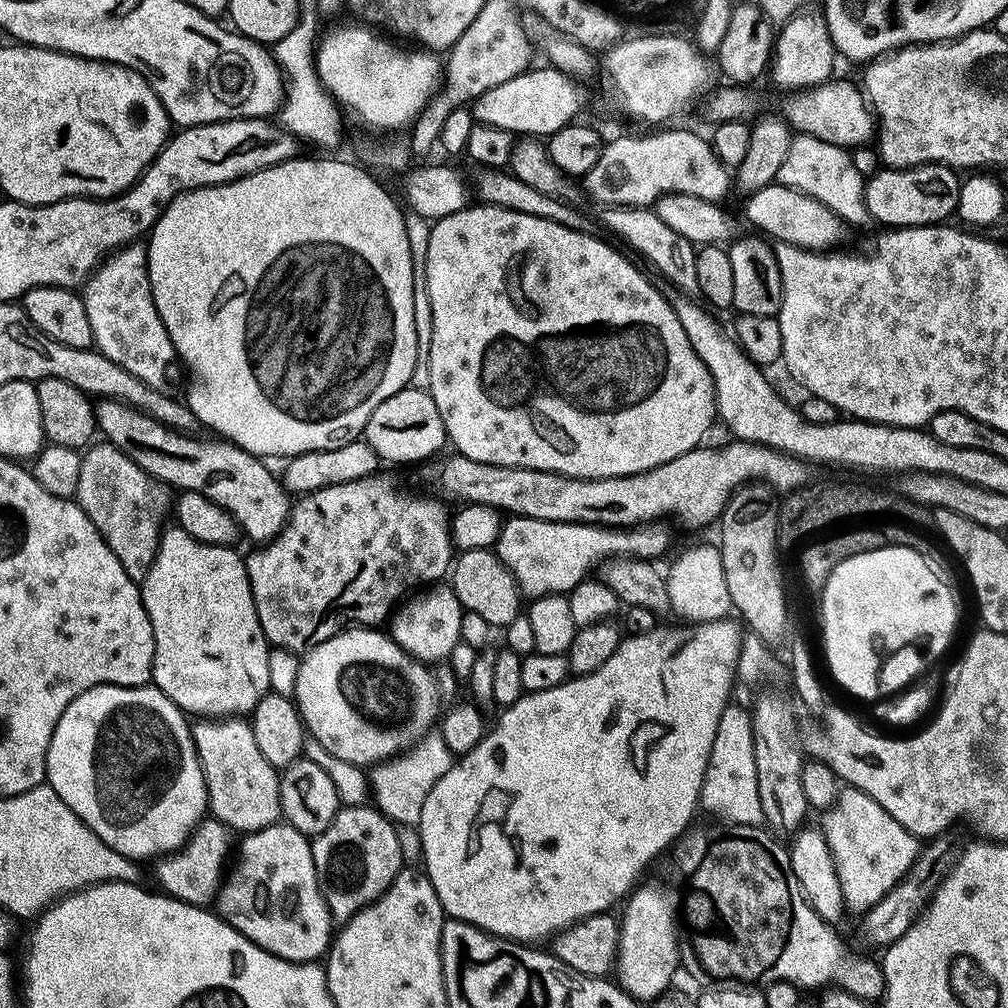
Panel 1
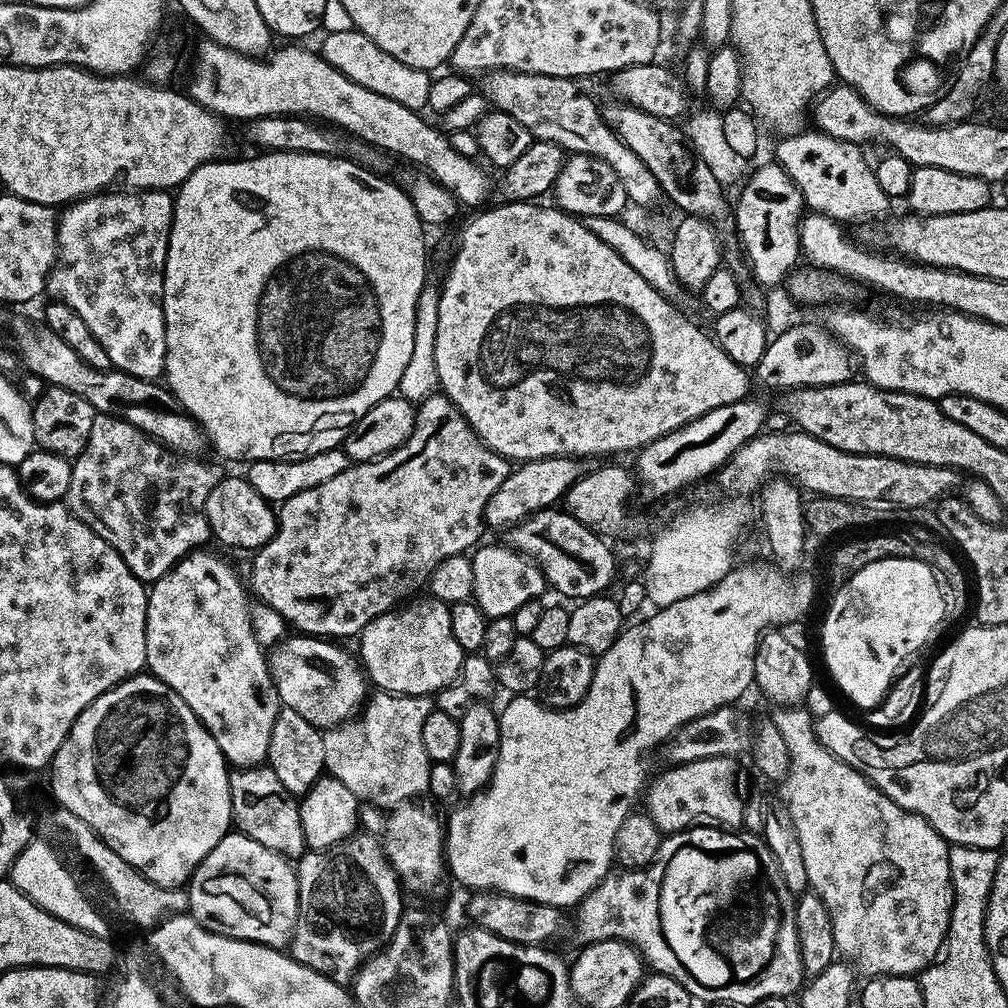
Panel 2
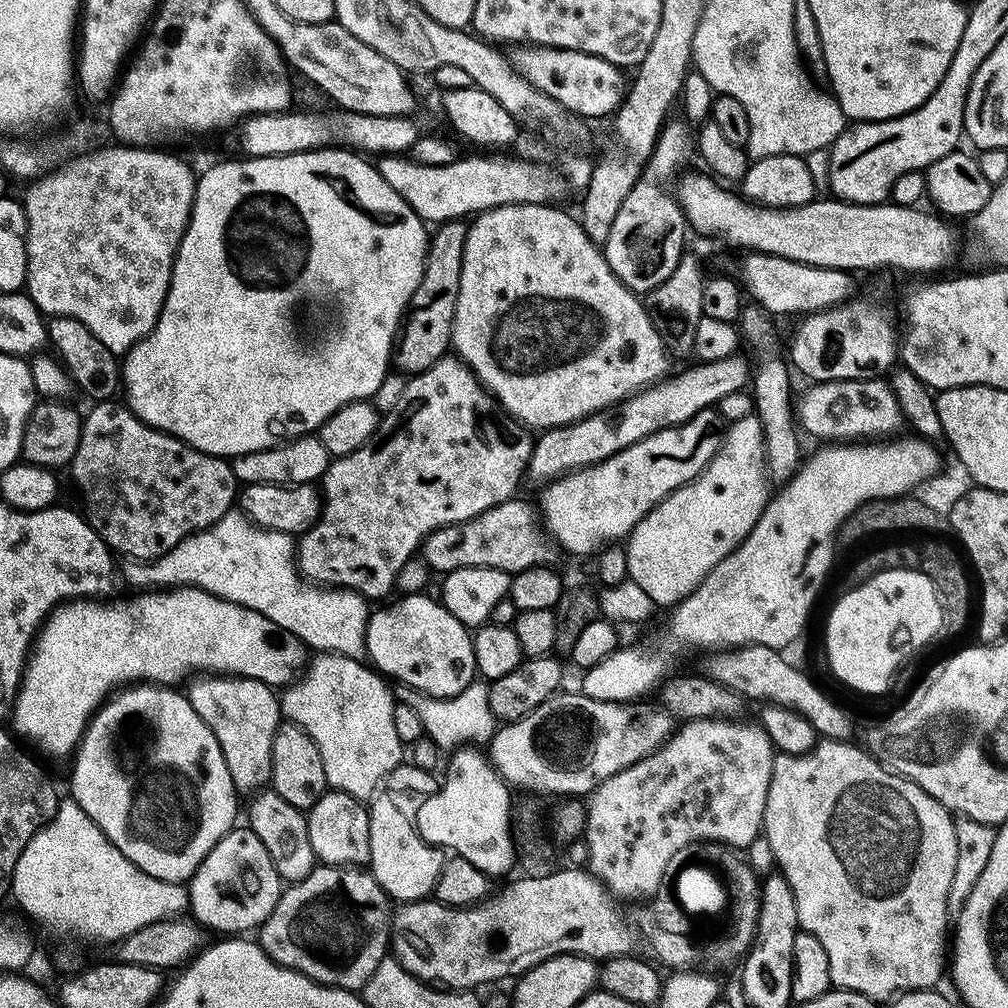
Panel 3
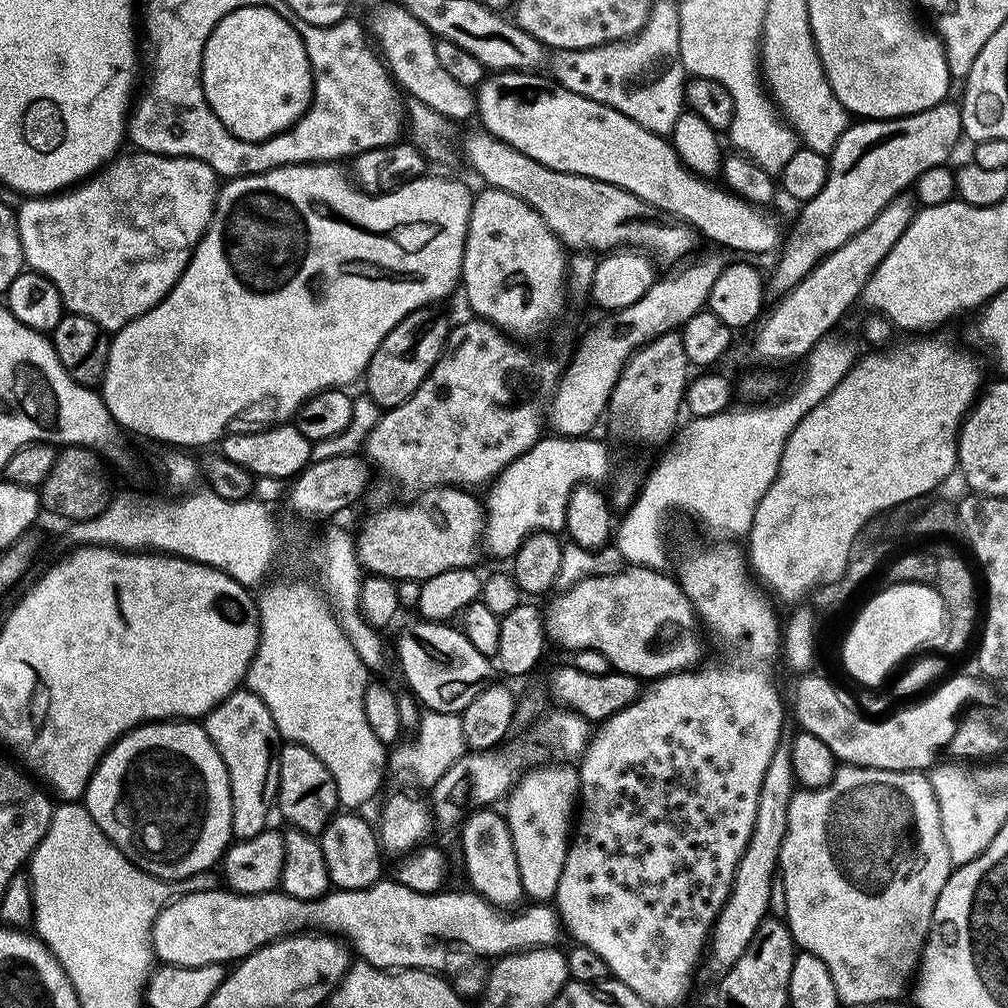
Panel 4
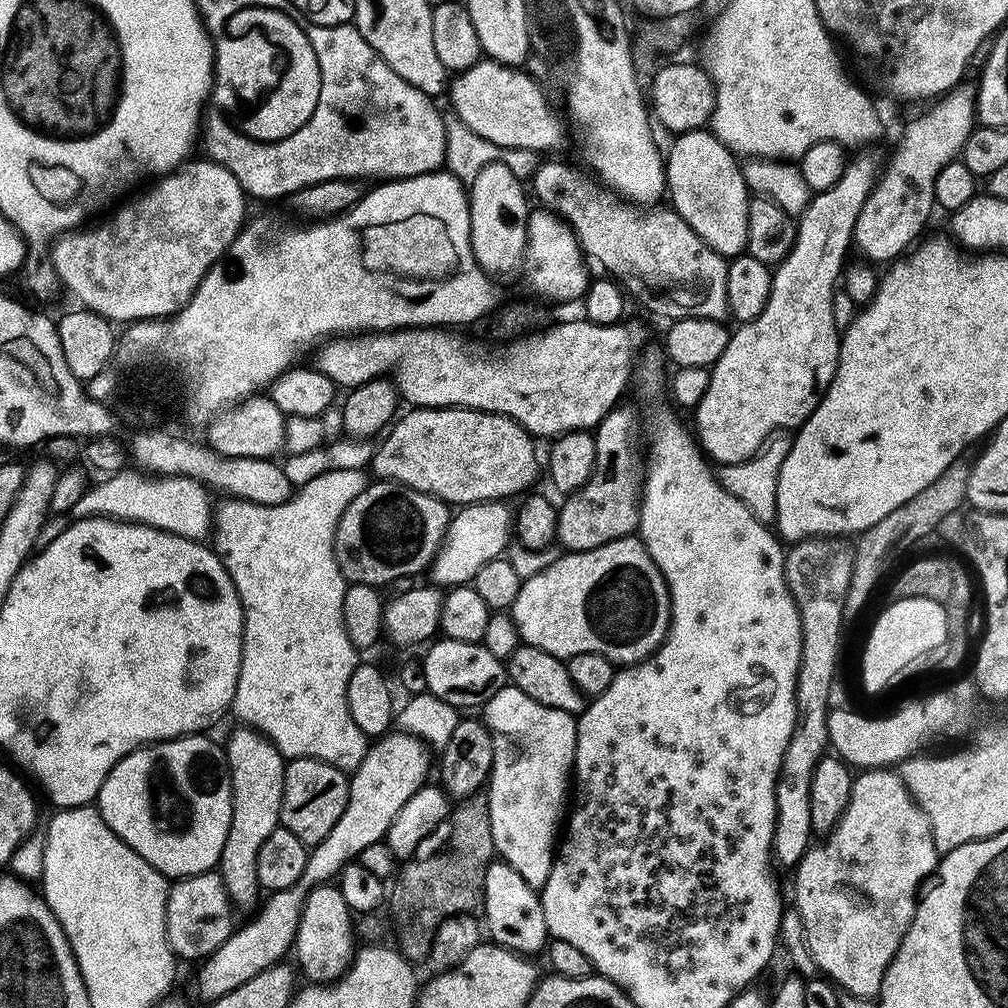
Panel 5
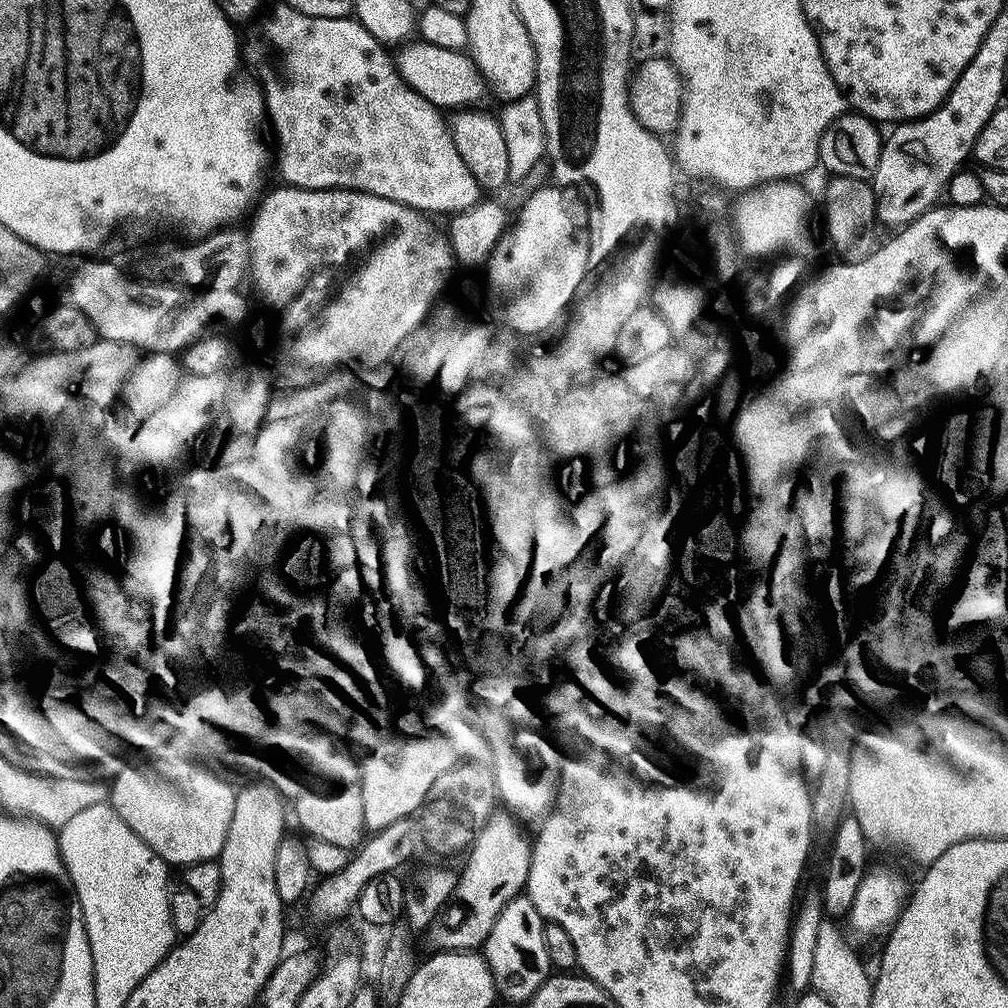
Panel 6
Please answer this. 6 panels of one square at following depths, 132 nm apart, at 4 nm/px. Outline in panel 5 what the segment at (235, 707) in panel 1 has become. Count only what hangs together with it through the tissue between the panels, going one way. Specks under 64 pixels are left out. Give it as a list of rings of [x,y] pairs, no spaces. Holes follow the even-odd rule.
[[[236,726],[226,743],[226,763],[232,778],[232,817],[230,830],[226,834],[226,846],[222,846],[218,871],[228,896],[235,905],[240,906],[254,903],[256,895],[262,892],[258,878],[258,854],[262,850],[262,842],[266,842],[266,838],[281,827],[286,758],[263,732]]]

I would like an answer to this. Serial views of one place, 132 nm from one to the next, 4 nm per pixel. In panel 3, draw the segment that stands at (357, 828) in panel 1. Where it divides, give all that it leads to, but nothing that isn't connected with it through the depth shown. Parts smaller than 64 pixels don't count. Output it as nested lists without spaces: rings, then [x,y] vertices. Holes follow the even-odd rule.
[[[320,864],[313,868],[310,874],[306,874],[306,878],[302,878],[293,884],[288,884],[287,887],[281,891],[274,910],[266,918],[266,922],[261,924],[258,929],[258,935],[260,935],[260,937],[258,937],[258,943],[265,954],[267,954],[275,964],[280,964],[283,968],[300,972],[303,976],[310,978],[316,984],[324,984],[328,988],[341,988],[347,992],[359,993],[366,986],[370,974],[374,974],[374,970],[378,970],[378,966],[390,952],[393,909],[391,907],[388,908],[388,904],[390,905],[390,897],[384,892],[382,886],[378,884],[370,871],[360,866]]]

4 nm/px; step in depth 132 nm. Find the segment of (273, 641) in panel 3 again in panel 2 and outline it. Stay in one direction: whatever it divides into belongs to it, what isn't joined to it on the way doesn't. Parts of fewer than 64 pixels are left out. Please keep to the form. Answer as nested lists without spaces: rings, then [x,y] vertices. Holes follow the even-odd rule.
[[[307,634],[299,639],[300,652],[284,652],[277,664],[275,661],[272,683],[278,690],[283,707],[293,708],[315,728],[331,730],[337,724],[343,724],[365,703],[370,689],[365,669],[353,653],[351,656],[331,639]]]

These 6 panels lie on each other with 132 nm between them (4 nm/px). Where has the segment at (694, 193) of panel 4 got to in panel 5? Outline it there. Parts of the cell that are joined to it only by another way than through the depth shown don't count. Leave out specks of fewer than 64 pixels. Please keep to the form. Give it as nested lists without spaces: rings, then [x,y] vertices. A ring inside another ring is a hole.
[[[481,58],[451,81],[450,108],[474,133],[498,147],[525,148],[547,154],[563,146],[566,124],[562,116],[560,121],[559,114],[548,105],[543,90],[535,83],[539,84],[519,67]]]

